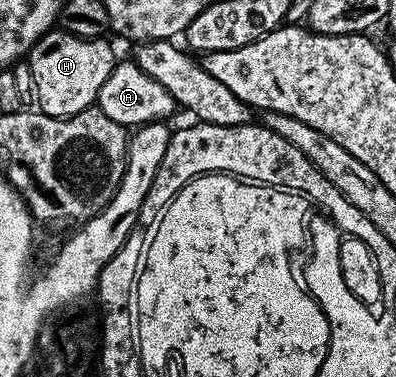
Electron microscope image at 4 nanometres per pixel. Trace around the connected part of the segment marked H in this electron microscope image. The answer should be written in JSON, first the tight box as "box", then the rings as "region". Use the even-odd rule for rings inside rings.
{"box":[27,29,115,119],"region":[[[51,29],[38,39],[28,53],[27,62],[33,74],[35,103],[41,114],[67,119],[96,104],[99,89],[103,89],[103,81],[111,77],[115,66],[109,42],[108,38],[80,39],[60,29]]]}

